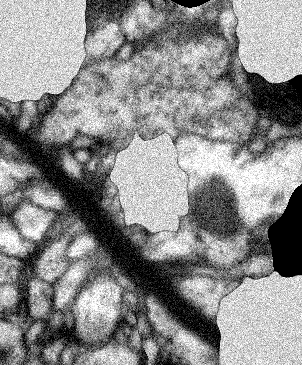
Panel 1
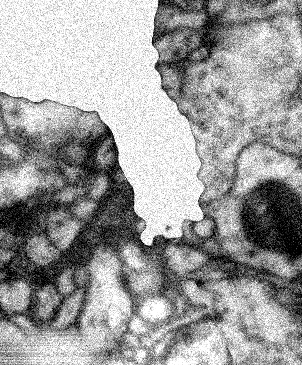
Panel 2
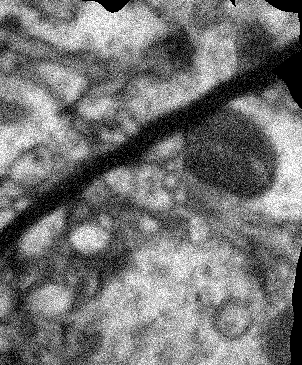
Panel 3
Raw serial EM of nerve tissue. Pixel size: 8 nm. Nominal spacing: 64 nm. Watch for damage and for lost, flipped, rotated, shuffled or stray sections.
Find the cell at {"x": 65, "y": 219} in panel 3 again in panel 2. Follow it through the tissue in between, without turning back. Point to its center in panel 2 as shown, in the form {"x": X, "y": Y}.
{"x": 108, "y": 308}

